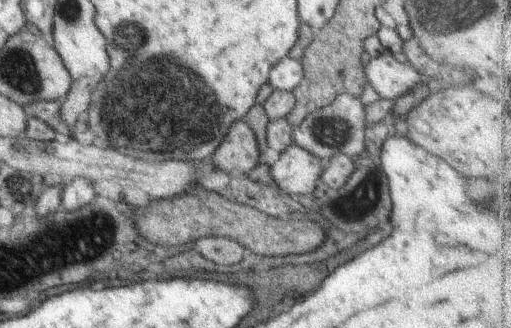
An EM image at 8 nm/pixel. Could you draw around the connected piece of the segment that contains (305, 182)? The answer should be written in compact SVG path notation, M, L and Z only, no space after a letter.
M292 144L271 166L271 176L282 191L292 196L310 194L316 188L327 163L310 151Z

